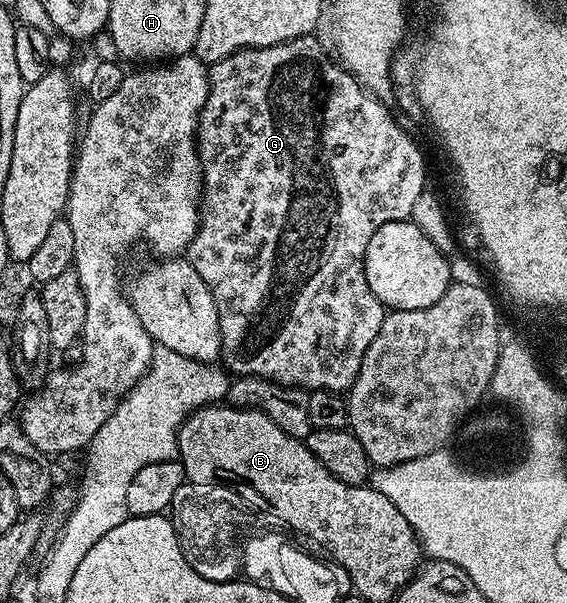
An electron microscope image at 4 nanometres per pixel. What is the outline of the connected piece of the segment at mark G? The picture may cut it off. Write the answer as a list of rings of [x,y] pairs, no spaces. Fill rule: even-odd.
[[[313,35],[270,47],[249,47],[245,51],[236,51],[223,57],[223,61],[212,64],[208,73],[209,96],[197,118],[197,156],[201,159],[199,222],[195,237],[187,248],[187,258],[195,273],[207,281],[211,297],[215,297],[221,334],[220,362],[226,363],[224,366],[237,377],[258,375],[308,392],[348,392],[387,314],[385,306],[377,300],[375,293],[371,293],[371,285],[367,285],[367,245],[371,237],[375,237],[375,229],[391,221],[408,220],[412,216],[415,200],[419,193],[427,189],[425,155],[417,148],[416,141],[393,120],[390,108],[374,99],[353,75],[334,63],[321,50],[319,41]]]

